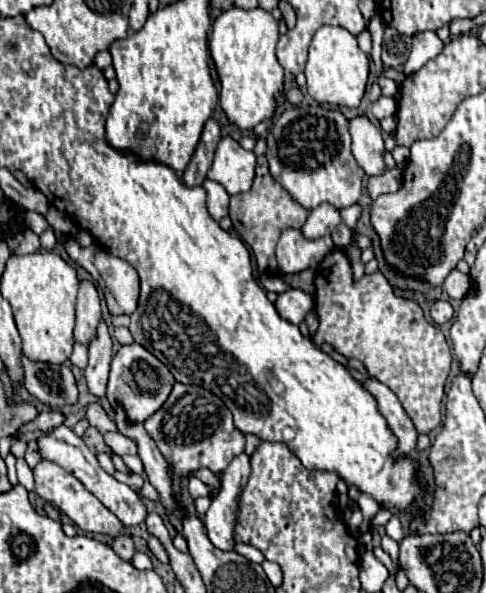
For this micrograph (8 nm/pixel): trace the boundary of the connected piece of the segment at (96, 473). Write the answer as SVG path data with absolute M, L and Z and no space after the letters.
M60 425L60 427L54 427L50 431L50 435L46 437L38 437L36 439L38 443L38 453L42 459L46 461L54 461L58 463L60 467L64 467L68 473L72 473L90 493L94 493L124 525L140 525L144 519L146 519L146 507L144 503L140 501L138 493L134 489L130 489L128 485L116 481L112 475L108 475L100 465L98 465L98 459L96 455L84 445L84 441L72 431L68 429L66 425Z

